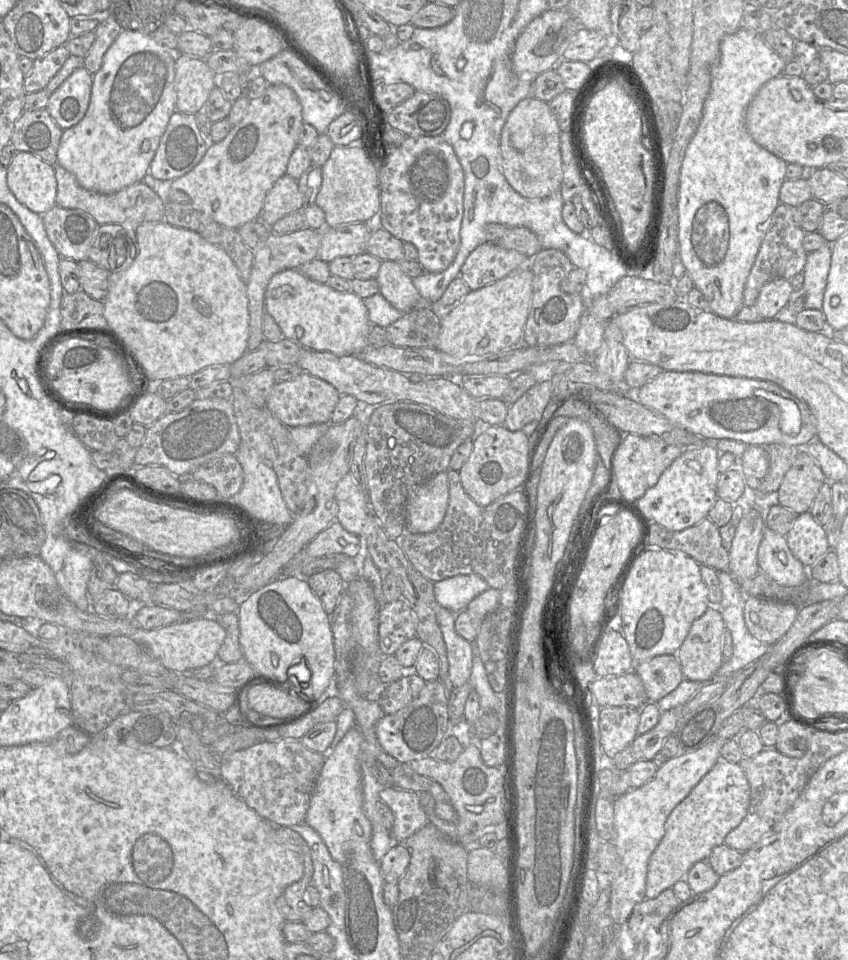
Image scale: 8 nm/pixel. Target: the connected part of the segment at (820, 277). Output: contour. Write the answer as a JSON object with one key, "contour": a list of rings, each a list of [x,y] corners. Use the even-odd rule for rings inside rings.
{"contour":[[[826,243],[818,250],[808,254],[802,272],[804,275],[803,286],[800,290],[792,291],[787,302],[789,305],[793,305],[796,296],[798,298],[805,296],[805,309],[822,309],[823,296],[831,265],[831,245],[832,243]]]}

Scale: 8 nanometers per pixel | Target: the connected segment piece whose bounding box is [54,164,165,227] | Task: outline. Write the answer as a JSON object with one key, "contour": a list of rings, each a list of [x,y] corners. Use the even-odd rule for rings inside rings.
{"contour":[[[59,164],[54,165],[57,181],[56,204],[62,208],[81,209],[90,214],[99,225],[138,225],[165,220],[165,202],[144,181],[132,184],[113,194],[101,194],[84,189],[75,176]]]}

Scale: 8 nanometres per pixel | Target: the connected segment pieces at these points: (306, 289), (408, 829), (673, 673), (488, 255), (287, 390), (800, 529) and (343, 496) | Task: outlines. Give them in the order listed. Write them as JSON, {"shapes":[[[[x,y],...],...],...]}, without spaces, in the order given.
{"shapes":[[[[299,269],[275,274],[265,292],[265,312],[279,325],[285,338],[303,348],[337,356],[359,355],[368,346],[368,310],[354,292],[338,292],[328,284],[315,282]]],[[[390,786],[380,791],[379,797],[394,815],[394,825],[389,831],[394,843],[404,843],[408,837],[428,823],[417,792]]],[[[659,655],[635,664],[649,702],[657,703],[674,691],[684,679],[677,655]]],[[[484,242],[467,257],[461,268],[460,277],[470,291],[477,290],[520,269],[531,269],[532,258],[516,250],[502,248],[495,242]]],[[[303,372],[292,380],[276,383],[267,398],[266,407],[288,428],[315,424],[329,425],[340,396],[328,382]]],[[[808,511],[796,515],[786,540],[794,557],[806,568],[811,568],[830,550],[825,527]]],[[[349,472],[338,482],[335,498],[338,503],[338,522],[346,531],[359,536],[365,520],[371,513],[366,490]]]]}

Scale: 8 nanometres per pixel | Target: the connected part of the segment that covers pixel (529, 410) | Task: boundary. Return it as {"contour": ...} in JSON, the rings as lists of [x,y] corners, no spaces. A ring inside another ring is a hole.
{"contour":[[[552,381],[536,383],[509,405],[503,425],[510,431],[522,431],[527,437],[536,434],[543,412],[552,398]]]}

